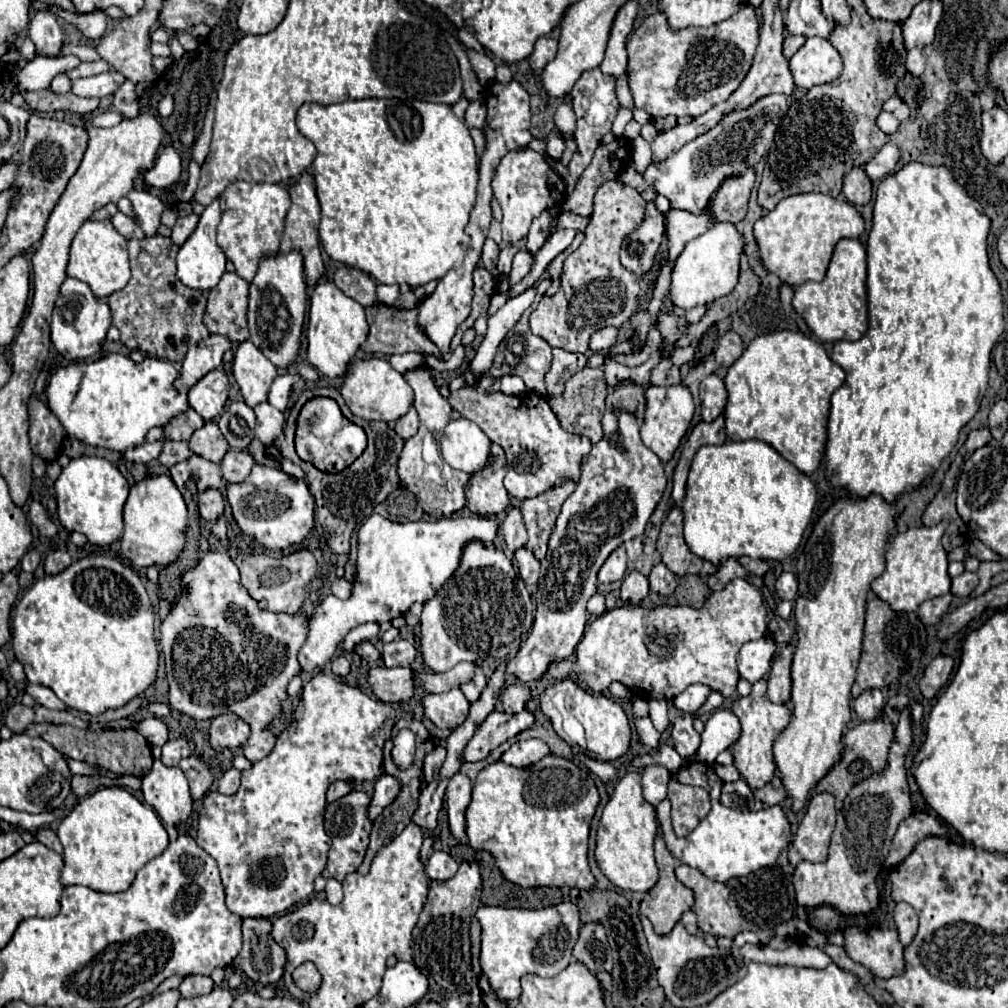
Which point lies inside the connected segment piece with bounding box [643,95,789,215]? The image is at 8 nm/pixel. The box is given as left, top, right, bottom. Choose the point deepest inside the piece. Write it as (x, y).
(687, 178)

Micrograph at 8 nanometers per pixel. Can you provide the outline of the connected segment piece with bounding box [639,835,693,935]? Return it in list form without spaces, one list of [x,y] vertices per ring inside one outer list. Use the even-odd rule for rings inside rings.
[[[661,835],[655,839],[655,861],[659,867],[659,881],[645,893],[639,905],[639,913],[653,923],[657,935],[669,935],[671,929],[679,923],[681,915],[691,909],[693,893],[677,881],[673,873],[677,861],[667,851]]]

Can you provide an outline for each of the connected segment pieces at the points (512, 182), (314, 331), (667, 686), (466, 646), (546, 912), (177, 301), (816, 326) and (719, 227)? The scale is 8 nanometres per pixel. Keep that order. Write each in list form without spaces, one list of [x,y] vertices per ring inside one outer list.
[[[533,149],[523,151],[509,151],[493,177],[493,195],[503,209],[503,243],[517,243],[529,233],[531,221],[541,215],[545,209],[553,207],[555,203],[561,205],[565,201],[565,183],[553,171],[553,167]]]
[[[319,281],[309,299],[307,321],[307,361],[325,377],[337,377],[347,371],[349,361],[355,357],[361,343],[367,339],[369,325],[363,307],[347,297],[333,281]]]
[[[733,579],[727,583],[725,589],[713,591],[701,609],[683,607],[683,605],[661,605],[661,607],[641,607],[641,605],[623,605],[611,611],[605,611],[597,617],[589,631],[583,635],[581,643],[577,645],[577,661],[569,663],[553,663],[549,665],[545,675],[555,679],[563,679],[569,673],[577,673],[593,691],[605,693],[613,681],[623,683],[629,691],[641,699],[673,699],[677,693],[687,689],[689,685],[703,683],[725,697],[735,693],[735,685],[739,679],[735,657],[745,641],[753,641],[766,636],[769,618],[763,596],[749,581]]]
[[[469,541],[463,551],[461,551],[461,563],[457,567],[457,571],[451,575],[451,579],[447,579],[443,583],[443,587],[437,591],[435,597],[431,597],[429,601],[425,601],[423,605],[423,613],[421,613],[421,653],[423,653],[423,661],[425,661],[425,667],[433,669],[433,671],[447,671],[451,667],[455,667],[457,663],[461,661],[483,661],[483,659],[501,659],[501,661],[507,661],[511,653],[515,653],[519,649],[519,645],[525,641],[527,633],[529,633],[529,627],[533,625],[533,601],[531,601],[531,593],[527,591],[527,587],[517,587],[517,573],[513,569],[513,563],[511,559],[503,553],[503,549],[497,549],[495,545],[491,543],[483,543],[483,541]]]
[[[563,901],[553,907],[545,909],[507,909],[497,905],[481,905],[475,913],[479,919],[483,933],[481,933],[480,965],[491,987],[495,989],[497,997],[501,1001],[513,1001],[521,995],[519,979],[527,973],[535,973],[541,977],[553,977],[559,971],[563,971],[571,961],[571,949],[579,937],[579,909],[571,901]]]
[[[163,235],[129,239],[131,279],[125,289],[107,299],[113,325],[121,331],[121,343],[129,349],[137,349],[151,357],[169,359],[173,363],[179,363],[191,345],[209,335],[203,321],[207,303],[203,293],[193,293],[193,289],[183,287],[183,283],[175,277],[177,251],[179,245]]]
[[[841,239],[821,283],[807,281],[795,287],[793,307],[821,341],[857,341],[869,327],[867,315],[867,253],[855,239]]]
[[[713,223],[709,231],[689,241],[683,253],[675,261],[675,269],[671,273],[671,297],[677,307],[691,309],[695,305],[703,305],[715,301],[733,291],[739,277],[739,259],[745,251],[745,237],[733,223]]]

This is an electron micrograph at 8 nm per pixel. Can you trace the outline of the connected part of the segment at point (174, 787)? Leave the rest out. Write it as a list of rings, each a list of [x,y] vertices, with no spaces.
[[[155,759],[153,769],[141,777],[145,801],[159,813],[165,825],[185,823],[193,809],[189,785],[179,767],[165,767]]]

